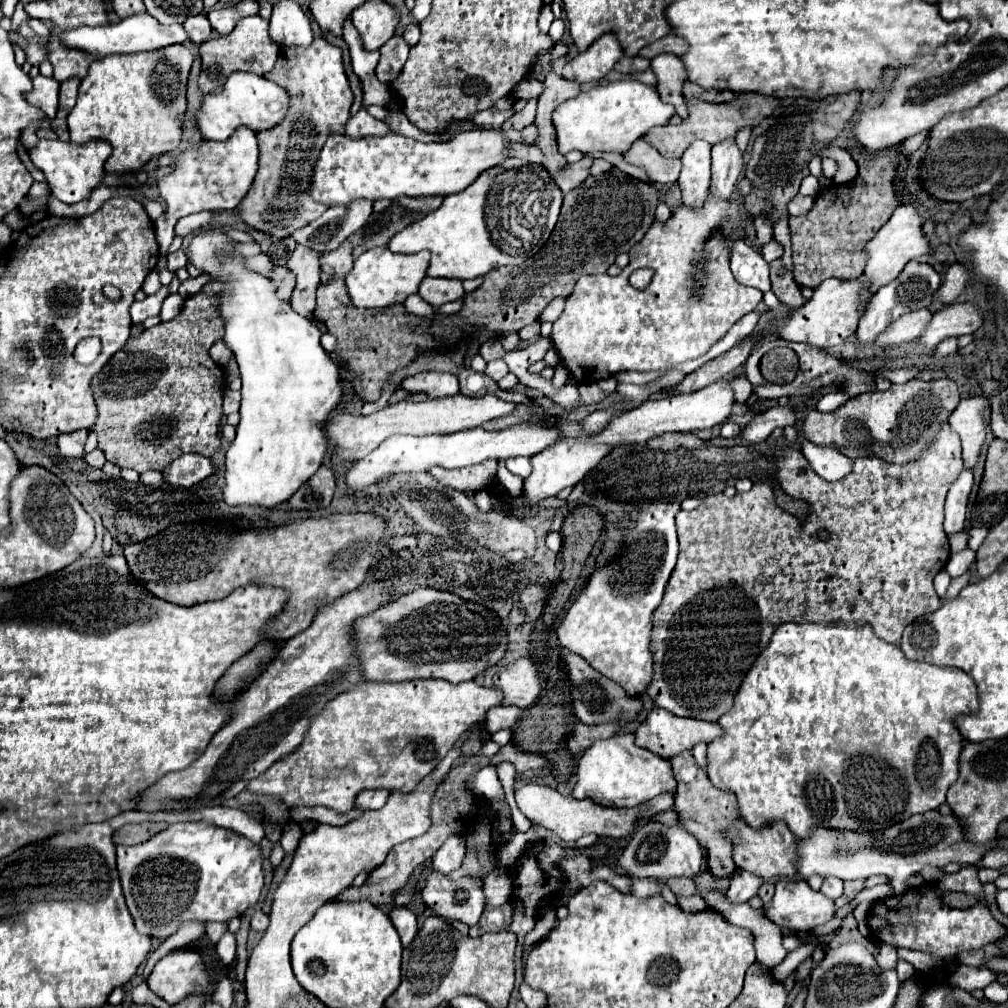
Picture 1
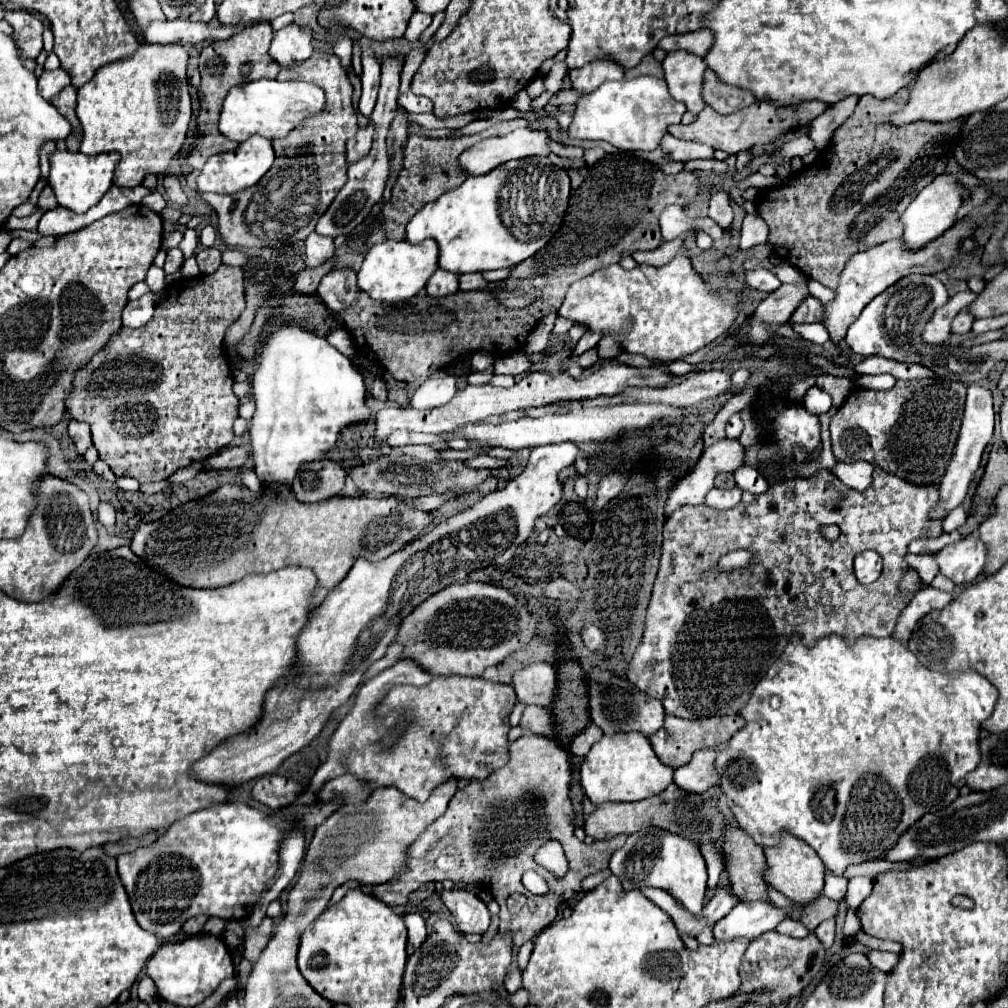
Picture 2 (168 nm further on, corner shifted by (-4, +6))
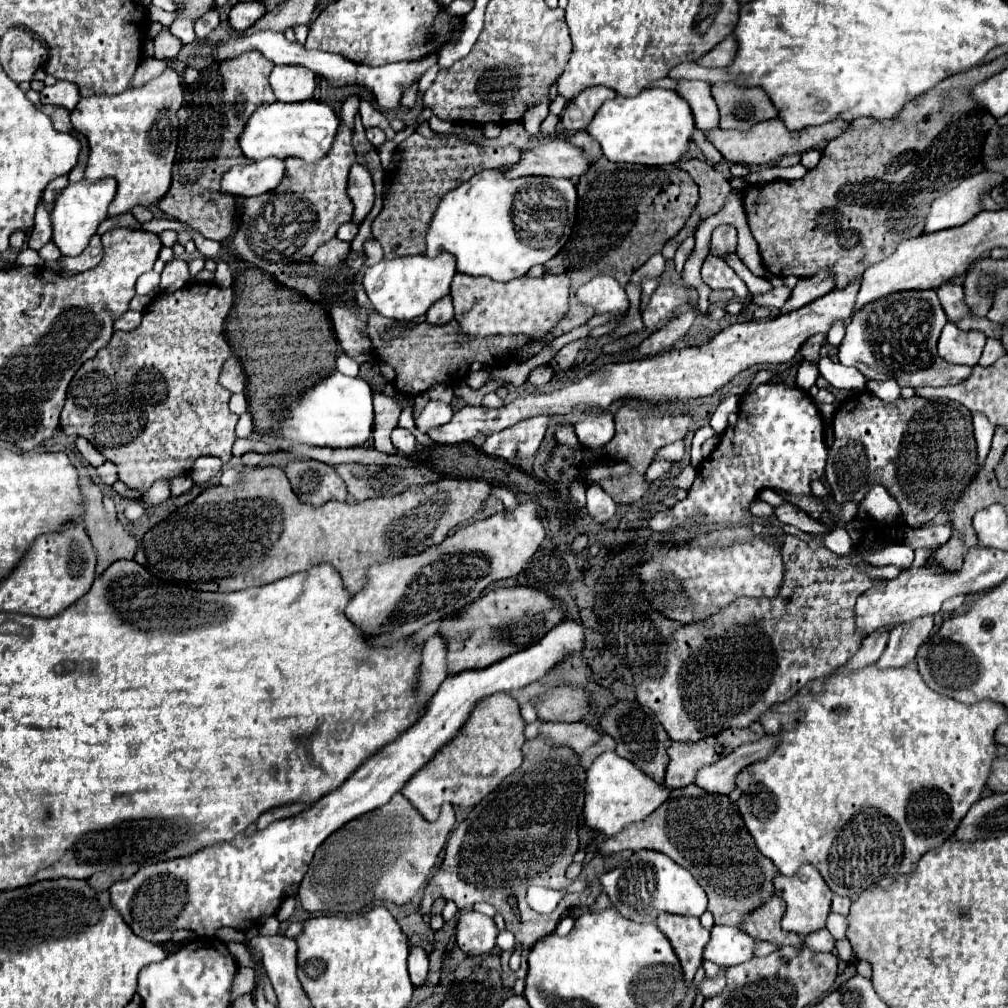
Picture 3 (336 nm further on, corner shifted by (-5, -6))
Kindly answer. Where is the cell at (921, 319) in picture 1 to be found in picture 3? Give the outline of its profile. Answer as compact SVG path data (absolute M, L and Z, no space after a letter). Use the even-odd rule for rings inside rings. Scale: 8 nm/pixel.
M947 323L939 337L939 355L949 363L961 363L961 365L977 365L985 335L981 331L961 331L957 325Z

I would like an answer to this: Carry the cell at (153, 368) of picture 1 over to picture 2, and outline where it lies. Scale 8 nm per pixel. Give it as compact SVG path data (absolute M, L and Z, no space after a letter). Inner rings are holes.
M220 265L218 271L214 271L212 275L198 275L198 277L190 277L190 279L178 279L174 283L170 283L166 289L164 289L164 299L160 303L156 303L156 309L154 309L154 315L152 319L140 327L140 329L128 329L128 327L122 327L122 331L118 331L118 335L114 335L114 339L110 339L110 343L98 351L90 363L86 363L86 367L82 367L76 375L74 375L74 387L66 399L66 411L72 419L76 421L84 421L92 427L92 439L94 439L94 447L98 449L100 453L100 459L104 463L108 463L108 467L114 471L114 475L118 477L134 477L138 479L140 483L148 483L148 481L162 481L162 479L168 479L176 469L182 469L182 467L188 467L190 463L198 461L198 459L204 459L208 455L214 455L218 453L222 447L230 445L232 439L234 439L234 433L232 433L232 423L234 419L238 417L238 405L240 405L240 399L232 393L232 373L230 373L230 365L228 365L228 359L224 355L224 349L222 349L222 339L224 339L224 333L228 329L228 325L232 325L240 313L244 311L244 269L242 267L228 267L228 265ZM130 391L140 391L136 395L136 399L132 397Z

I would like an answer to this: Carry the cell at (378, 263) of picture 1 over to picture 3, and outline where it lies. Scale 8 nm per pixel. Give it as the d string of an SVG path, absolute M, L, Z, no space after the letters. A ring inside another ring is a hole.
M439 253L437 257L405 255L395 259L381 259L379 263L367 267L363 289L379 315L397 321L411 321L419 315L425 315L437 299L449 295L449 285L455 273L455 257L447 253Z

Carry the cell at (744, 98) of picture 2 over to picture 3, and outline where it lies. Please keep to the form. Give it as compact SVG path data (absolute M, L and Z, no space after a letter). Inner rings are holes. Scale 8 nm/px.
M731 83L711 85L713 99L721 113L719 127L745 131L753 123L777 117L777 109L771 105L763 89L747 89Z

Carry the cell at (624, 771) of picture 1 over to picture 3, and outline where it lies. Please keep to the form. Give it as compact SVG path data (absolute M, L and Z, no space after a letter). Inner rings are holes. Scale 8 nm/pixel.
M605 751L587 769L585 809L583 809L585 823L593 829L603 831L607 837L615 835L627 823L633 823L651 815L669 797L669 793L671 793L669 787L655 781L641 769L637 769L631 761L615 755L615 751Z

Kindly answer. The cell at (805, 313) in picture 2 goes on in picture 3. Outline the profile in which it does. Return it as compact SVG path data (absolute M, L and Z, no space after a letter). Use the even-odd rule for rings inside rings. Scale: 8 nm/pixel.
M823 333L809 337L809 339L801 345L801 355L803 355L805 359L809 359L809 361L815 363L815 359L819 359L819 349L821 349L823 343L825 343L825 335L823 335Z

